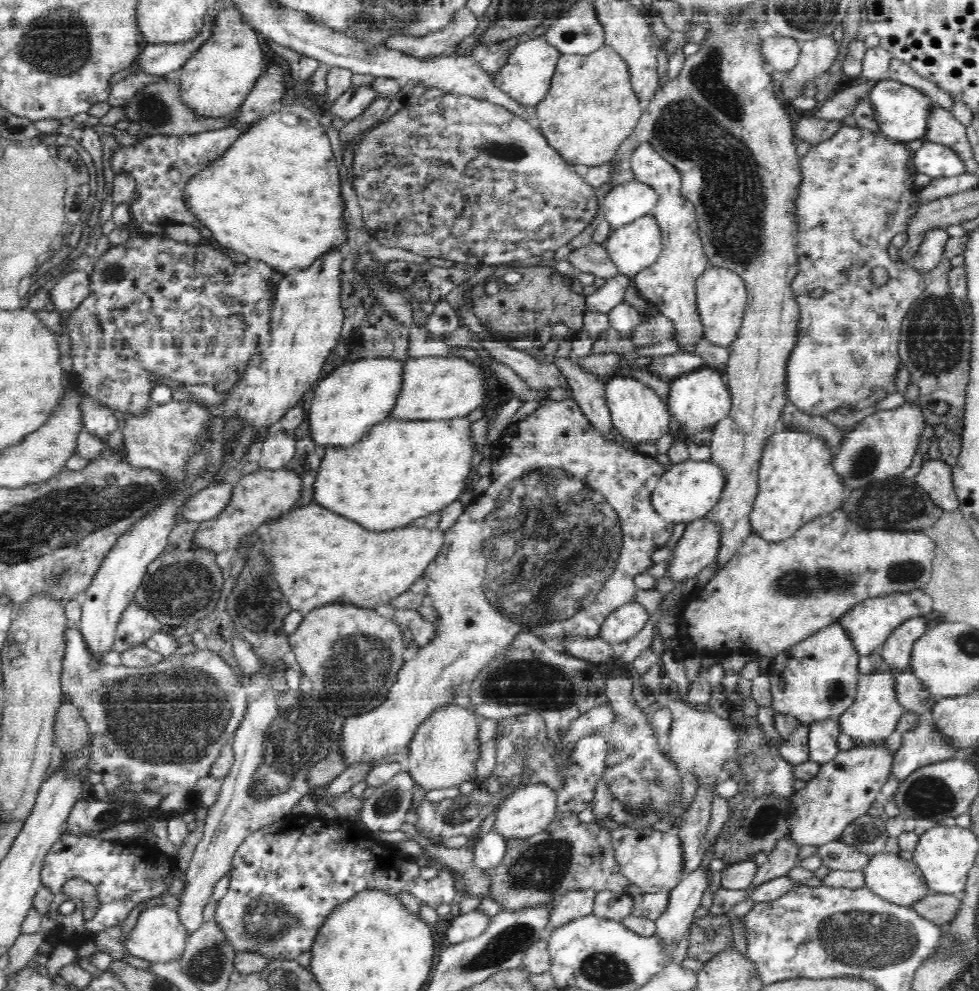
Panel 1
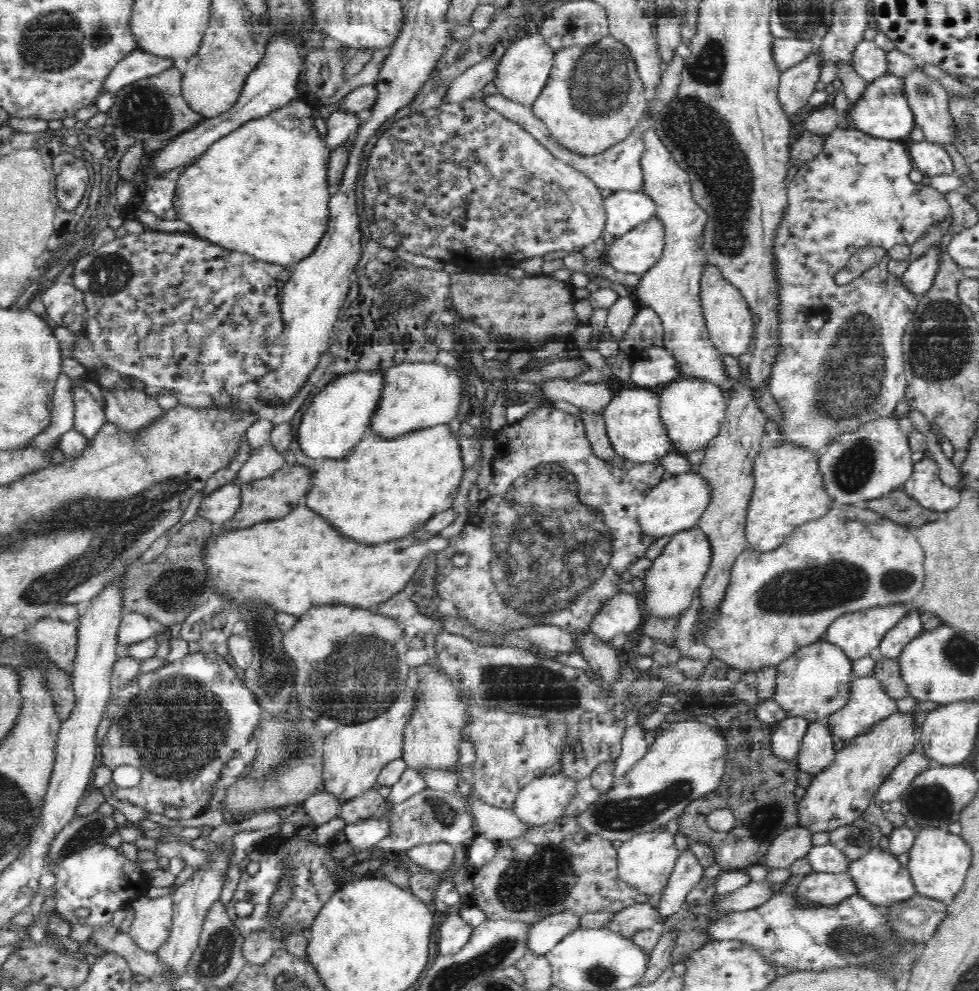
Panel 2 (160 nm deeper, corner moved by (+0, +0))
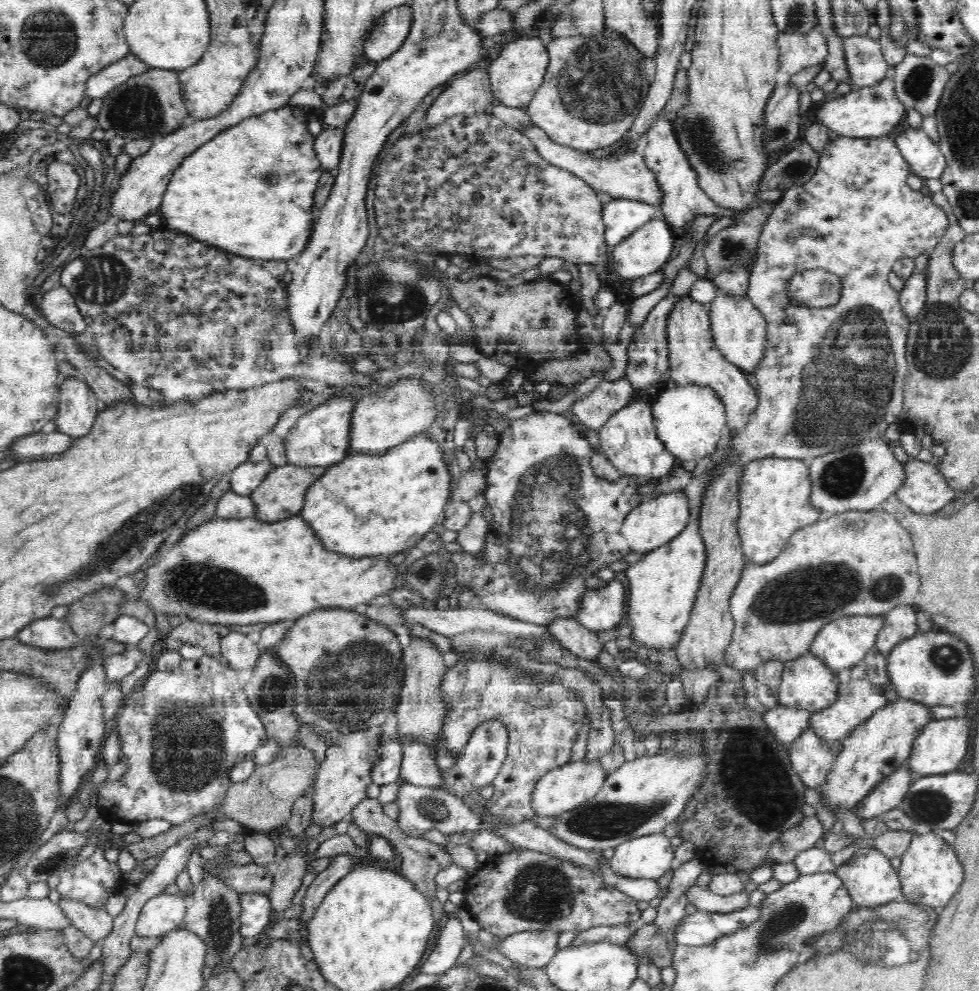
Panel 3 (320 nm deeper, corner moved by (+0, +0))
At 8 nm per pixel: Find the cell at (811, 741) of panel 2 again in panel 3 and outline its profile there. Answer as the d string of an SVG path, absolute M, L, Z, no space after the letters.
M812 728L806 729L800 738L794 740L788 750L793 769L809 787L818 789L832 768L836 756L830 752L824 741Z

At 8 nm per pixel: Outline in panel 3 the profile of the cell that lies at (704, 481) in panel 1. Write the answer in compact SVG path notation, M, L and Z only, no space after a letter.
M684 488L670 489L667 494L646 496L633 508L623 524L623 535L631 541L632 552L649 552L678 536L690 522L690 498Z

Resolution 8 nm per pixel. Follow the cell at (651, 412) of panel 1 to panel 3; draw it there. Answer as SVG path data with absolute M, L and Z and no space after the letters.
M646 400L629 402L616 412L612 412L604 426L599 428L601 450L609 456L612 464L619 468L620 472L651 476L652 480L660 480L679 463L678 458L667 449L665 442L660 440L653 411L652 404L648 404Z

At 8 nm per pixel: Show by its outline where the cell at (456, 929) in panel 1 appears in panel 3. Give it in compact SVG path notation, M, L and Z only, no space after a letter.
M448 916L446 924L437 937L437 944L432 950L421 970L428 974L438 974L454 966L460 952L467 944L466 936L462 930L462 924L457 916Z

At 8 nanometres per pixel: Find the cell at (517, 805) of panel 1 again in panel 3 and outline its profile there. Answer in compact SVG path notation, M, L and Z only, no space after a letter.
M571 761L543 774L534 784L530 794L530 809L532 814L538 816L557 817L568 812L583 802L586 802L603 787L604 773L596 763L584 761Z

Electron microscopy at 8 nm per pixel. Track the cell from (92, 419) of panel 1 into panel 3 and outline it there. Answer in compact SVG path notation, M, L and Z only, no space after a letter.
M77 378L66 379L63 385L59 385L60 406L57 413L57 430L71 434L75 438L86 436L92 428L96 416L99 415L97 408L98 400L92 389Z

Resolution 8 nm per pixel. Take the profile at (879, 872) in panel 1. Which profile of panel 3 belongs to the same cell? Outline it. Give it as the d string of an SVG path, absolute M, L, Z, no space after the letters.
M875 846L860 848L850 860L835 870L835 873L844 881L856 907L871 909L886 903L907 900L900 881L899 869L892 867L890 859L891 857L880 852L880 849Z

